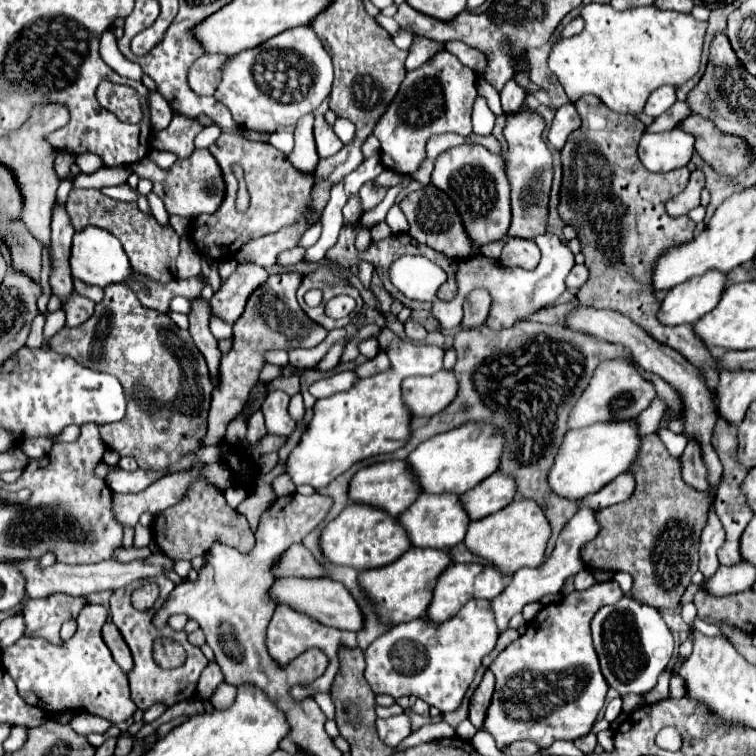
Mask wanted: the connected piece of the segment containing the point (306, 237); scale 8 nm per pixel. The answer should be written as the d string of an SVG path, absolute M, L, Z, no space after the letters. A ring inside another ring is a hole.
M316 221L316 223L302 235L300 245L302 245L302 247L312 247L312 245L318 241L320 233L322 233L322 221Z

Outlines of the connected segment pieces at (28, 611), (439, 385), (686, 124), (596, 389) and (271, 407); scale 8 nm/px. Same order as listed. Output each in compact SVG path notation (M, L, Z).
M54 593L52 597L30 599L24 607L24 623L26 623L26 637L44 637L54 645L62 645L60 639L60 625L66 619L72 619L80 613L86 599L72 597L64 593Z
M450 371L430 377L408 377L402 381L402 399L412 417L432 417L440 413L456 395L458 381Z
M700 115L686 117L678 127L694 137L698 155L726 177L738 175L752 163L744 153L744 143L738 137L718 131L712 121L702 119Z
M616 359L616 361L604 361L600 369L596 369L592 381L580 395L580 401L572 407L572 413L568 415L568 429L586 427L592 423L616 423L616 421L630 421L638 417L656 397L654 385L642 379L642 375L632 367L628 359Z
M272 391L266 395L262 403L262 413L268 433L288 437L296 429L296 423L288 415L288 401L290 397L284 391Z

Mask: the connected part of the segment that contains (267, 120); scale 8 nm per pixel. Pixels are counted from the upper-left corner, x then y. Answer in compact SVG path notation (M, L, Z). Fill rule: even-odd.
M310 27L286 29L284 33L278 33L276 37L264 41L256 49L248 49L240 55L232 57L230 61L226 61L226 65L222 65L220 71L222 71L222 81L220 81L214 97L230 109L234 121L242 129L260 131L260 133L274 133L280 125L296 125L296 121L300 117L312 113L330 95L330 87L332 87L332 79L334 79L330 55L324 53L320 39L316 37L316 33ZM288 69L298 69L300 71L298 77L292 77L288 73Z

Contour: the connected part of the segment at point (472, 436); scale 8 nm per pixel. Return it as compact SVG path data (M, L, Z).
M468 423L458 429L434 435L432 439L420 443L410 455L408 465L414 475L416 485L422 493L456 493L462 495L476 487L480 481L490 477L498 469L502 453L502 437L496 427L486 423Z

